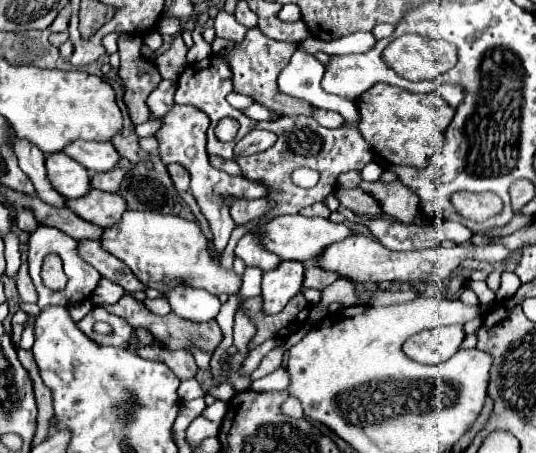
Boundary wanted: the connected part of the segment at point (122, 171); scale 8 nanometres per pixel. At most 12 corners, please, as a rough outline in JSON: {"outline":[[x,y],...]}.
{"outline":[[123,158],[115,170],[95,174],[91,186],[119,192],[133,164]]}

